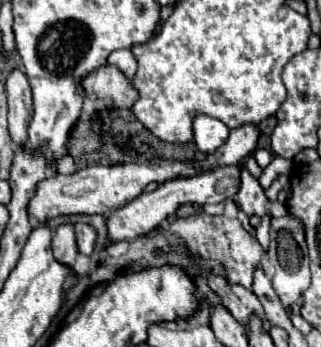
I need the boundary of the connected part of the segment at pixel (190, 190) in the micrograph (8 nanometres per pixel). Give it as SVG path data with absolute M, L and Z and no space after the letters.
M230 165L230 167L218 167L206 173L200 173L196 177L188 177L188 179L172 179L162 183L156 191L152 193L142 193L136 199L132 199L130 203L126 203L124 207L116 209L114 213L110 213L108 219L108 241L110 243L118 243L118 241L130 241L136 239L140 235L150 233L152 229L156 229L162 221L166 221L170 215L176 213L176 209L184 203L194 203L194 205L204 205L204 203L220 203L228 197L234 197L240 185L240 165Z

